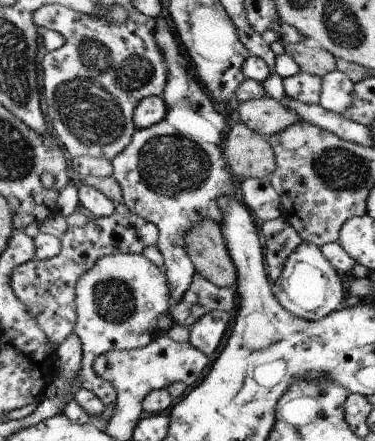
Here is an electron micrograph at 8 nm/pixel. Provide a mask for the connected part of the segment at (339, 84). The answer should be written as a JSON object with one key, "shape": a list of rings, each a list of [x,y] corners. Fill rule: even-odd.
{"shape":[[[339,70],[322,77],[322,93],[319,104],[323,109],[347,116],[354,103],[354,83]]]}

